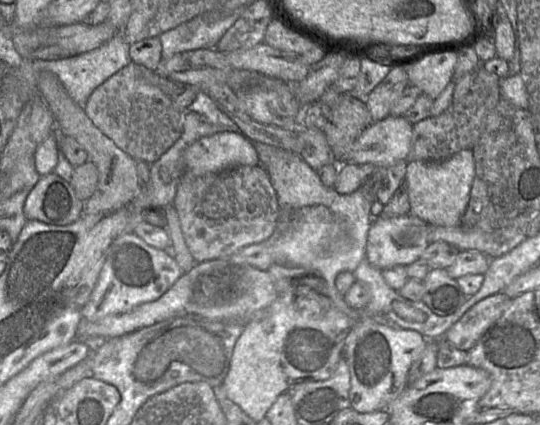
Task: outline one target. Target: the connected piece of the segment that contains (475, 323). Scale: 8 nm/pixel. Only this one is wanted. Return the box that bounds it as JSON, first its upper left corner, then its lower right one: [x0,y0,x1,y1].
[444,292,512,352]

